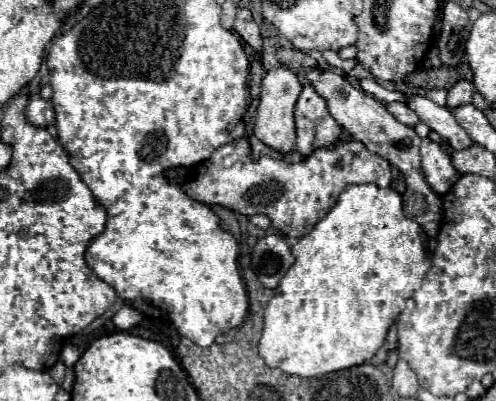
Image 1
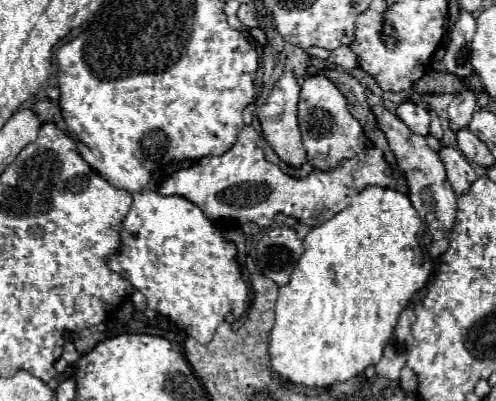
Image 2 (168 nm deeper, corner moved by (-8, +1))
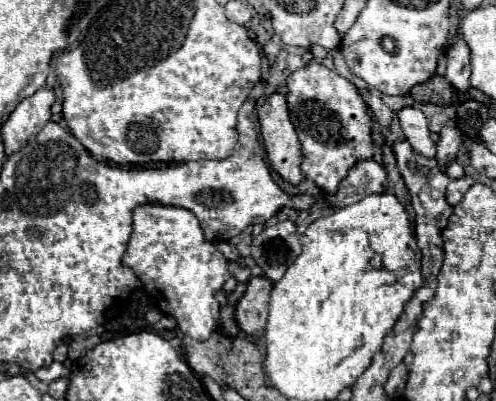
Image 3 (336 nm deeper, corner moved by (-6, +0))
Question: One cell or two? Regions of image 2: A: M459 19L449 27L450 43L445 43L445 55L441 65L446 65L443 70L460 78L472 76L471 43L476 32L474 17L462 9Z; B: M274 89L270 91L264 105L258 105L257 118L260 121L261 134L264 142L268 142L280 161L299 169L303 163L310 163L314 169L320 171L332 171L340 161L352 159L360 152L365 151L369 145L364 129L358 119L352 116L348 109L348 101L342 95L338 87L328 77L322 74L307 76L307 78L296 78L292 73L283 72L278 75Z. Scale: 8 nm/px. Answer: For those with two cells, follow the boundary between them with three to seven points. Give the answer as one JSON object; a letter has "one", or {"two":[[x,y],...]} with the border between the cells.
{"A":"one","B":{"two":[[300,81],[296,115],[307,161]]}}

